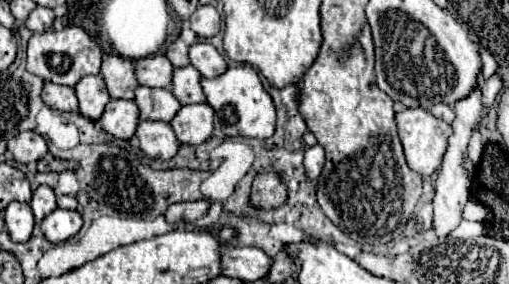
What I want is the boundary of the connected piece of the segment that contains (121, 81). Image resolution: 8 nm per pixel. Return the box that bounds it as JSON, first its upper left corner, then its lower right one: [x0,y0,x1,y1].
[101,55,137,99]

